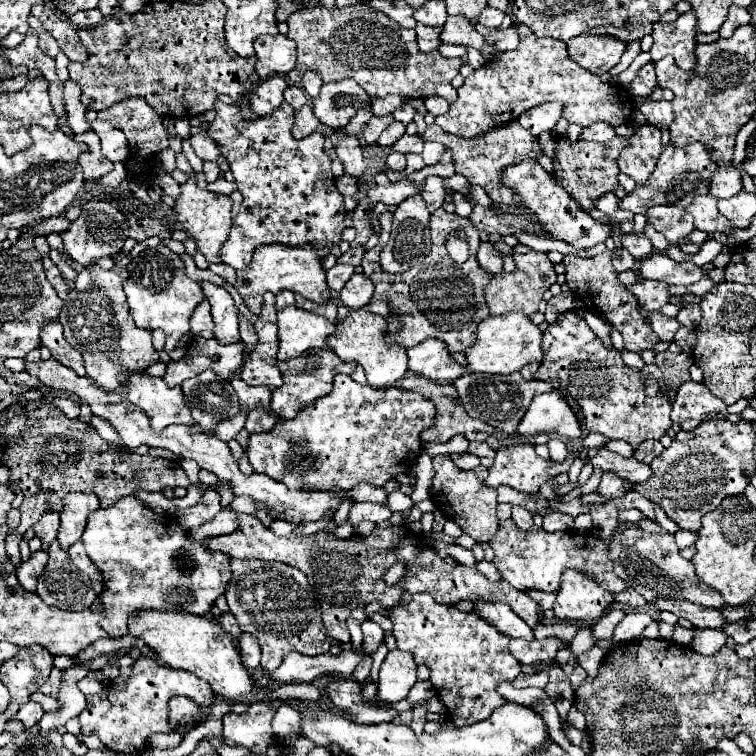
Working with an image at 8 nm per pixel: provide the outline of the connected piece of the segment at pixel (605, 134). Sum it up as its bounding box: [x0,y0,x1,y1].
[581,122,615,142]

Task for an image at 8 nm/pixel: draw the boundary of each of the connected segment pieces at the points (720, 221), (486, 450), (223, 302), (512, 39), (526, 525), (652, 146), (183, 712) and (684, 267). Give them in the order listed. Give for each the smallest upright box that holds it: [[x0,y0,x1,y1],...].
[[687,194,735,234],[467,442,495,458],[199,280,239,344],[487,24,519,52],[513,506,533,530],[619,124,663,184],[169,696,203,734],[637,252,707,286]]

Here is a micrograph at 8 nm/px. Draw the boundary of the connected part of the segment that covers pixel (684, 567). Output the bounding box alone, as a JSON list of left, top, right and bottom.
[611,526,725,608]

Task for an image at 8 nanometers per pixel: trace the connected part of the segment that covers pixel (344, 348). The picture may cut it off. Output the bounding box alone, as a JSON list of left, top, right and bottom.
[329,310,407,388]

